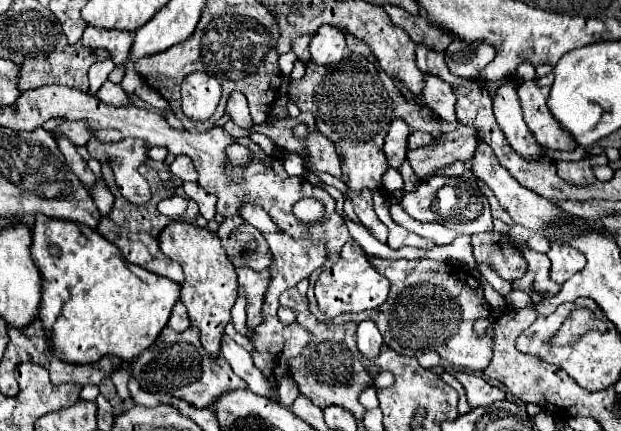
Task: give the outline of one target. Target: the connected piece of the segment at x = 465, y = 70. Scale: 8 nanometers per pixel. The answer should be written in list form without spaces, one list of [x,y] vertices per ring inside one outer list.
[[[454,40],[446,48],[446,66],[454,76],[462,78],[476,78],[480,70],[484,70],[496,56],[496,48],[490,44],[480,42],[462,42]]]

